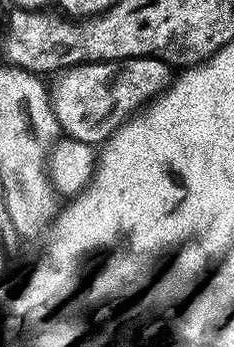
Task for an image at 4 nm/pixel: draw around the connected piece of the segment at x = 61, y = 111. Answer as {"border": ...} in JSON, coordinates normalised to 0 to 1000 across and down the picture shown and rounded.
{"border":[[[675,161],[415,173],[261,196],[209,231],[218,314],[265,389],[393,421],[436,418],[615,300],[654,288],[739,228],[735,187]]]}

